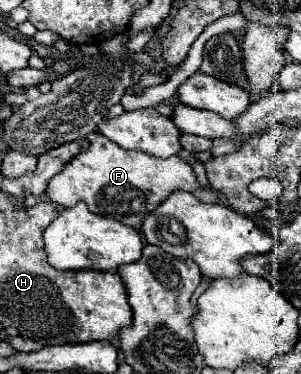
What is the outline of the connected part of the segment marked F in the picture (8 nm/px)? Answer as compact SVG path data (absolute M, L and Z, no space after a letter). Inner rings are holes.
M92 134L88 140L88 152L74 156L46 186L46 196L58 206L70 208L80 200L88 204L90 212L140 230L148 210L152 212L174 190L192 192L204 202L222 202L222 194L210 188L200 188L190 164L186 164L180 156L158 158L136 150L122 150L100 134Z

